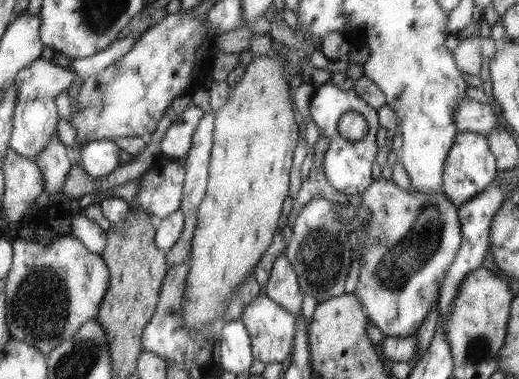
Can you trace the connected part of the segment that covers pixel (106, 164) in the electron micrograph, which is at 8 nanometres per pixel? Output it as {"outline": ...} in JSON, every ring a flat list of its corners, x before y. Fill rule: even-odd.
{"outline":[[93,141,82,145,77,165,81,166,83,171,86,171,93,179,101,180,119,166,120,151,123,150,114,141]]}

